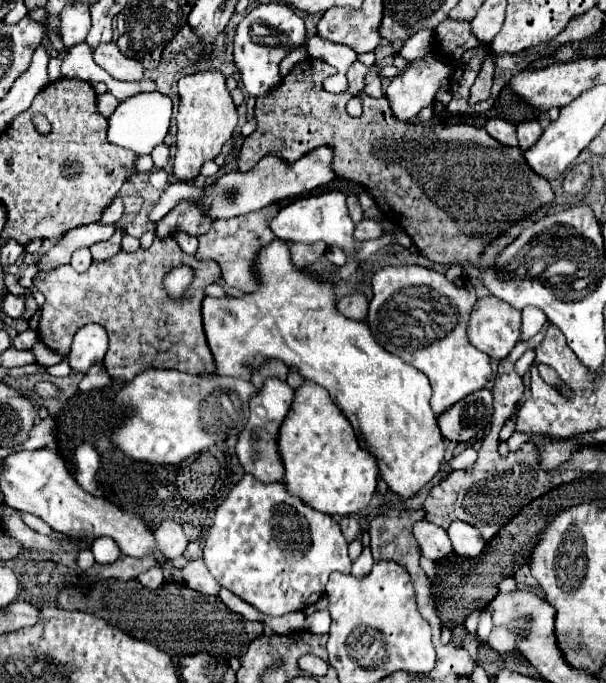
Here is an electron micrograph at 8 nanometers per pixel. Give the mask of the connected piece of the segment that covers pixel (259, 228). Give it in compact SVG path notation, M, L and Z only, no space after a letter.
M270 205L264 207L264 211L256 211L256 213L248 213L248 215L240 215L234 219L220 219L216 223L212 223L212 231L204 233L198 237L200 247L196 251L198 259L214 259L220 265L222 271L222 279L236 291L244 291L250 293L256 289L258 281L256 275L252 275L252 261L256 257L256 253L268 245L270 241L274 241L272 231L268 229L272 217L278 213L278 205Z

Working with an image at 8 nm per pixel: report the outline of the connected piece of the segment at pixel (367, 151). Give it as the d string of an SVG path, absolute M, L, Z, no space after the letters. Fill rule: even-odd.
M306 57L304 61L300 61L274 91L256 99L254 115L258 119L258 129L244 139L238 157L238 169L250 171L266 155L276 155L284 163L292 165L316 147L330 147L334 151L332 171L336 173L336 177L364 185L366 191L374 197L384 217L390 223L408 229L408 235L412 237L418 251L426 259L442 265L476 263L484 247L490 241L494 241L502 231L516 225L520 219L528 217L532 211L554 199L550 183L544 177L536 175L524 163L524 157L518 147L504 147L496 139L492 139L484 129L472 125L422 127L400 123L392 115L386 97L372 99L364 95L366 73L366 65L362 65L360 61L352 63L352 67L346 73L348 91L340 95L330 95L322 89L322 81L330 75L336 75L336 69L324 63L322 59ZM356 95L362 95L364 111L360 117L350 117L346 113L346 103Z

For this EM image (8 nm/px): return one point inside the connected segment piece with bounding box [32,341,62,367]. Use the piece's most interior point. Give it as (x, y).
(45, 357)

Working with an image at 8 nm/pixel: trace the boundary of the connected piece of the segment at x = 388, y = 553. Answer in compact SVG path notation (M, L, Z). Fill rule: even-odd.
M390 511L386 515L378 515L376 519L370 521L368 533L370 533L370 549L372 549L372 557L374 561L380 559L392 559L394 563L400 563L412 577L412 583L416 587L416 595L418 595L418 609L424 615L424 619L428 619L428 623L432 625L432 637L440 639L440 629L442 629L442 621L440 617L434 613L434 593L430 589L430 581L424 575L422 567L420 567L420 547L416 545L416 539L412 535L412 527L414 523L418 523L420 519L426 517L426 511Z

